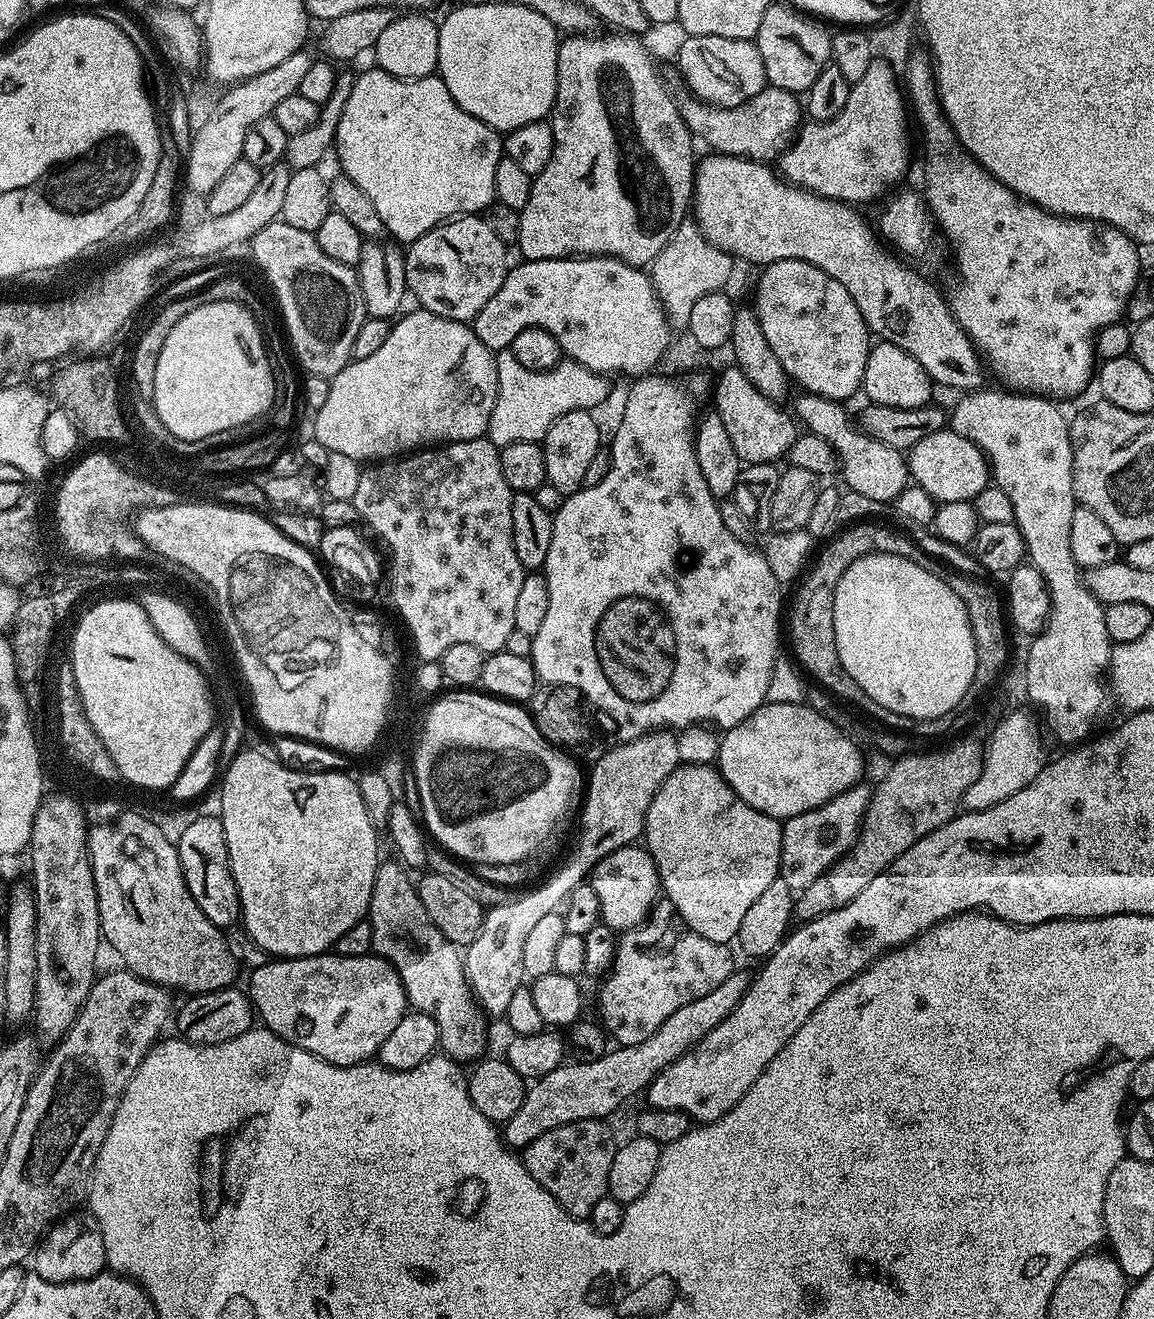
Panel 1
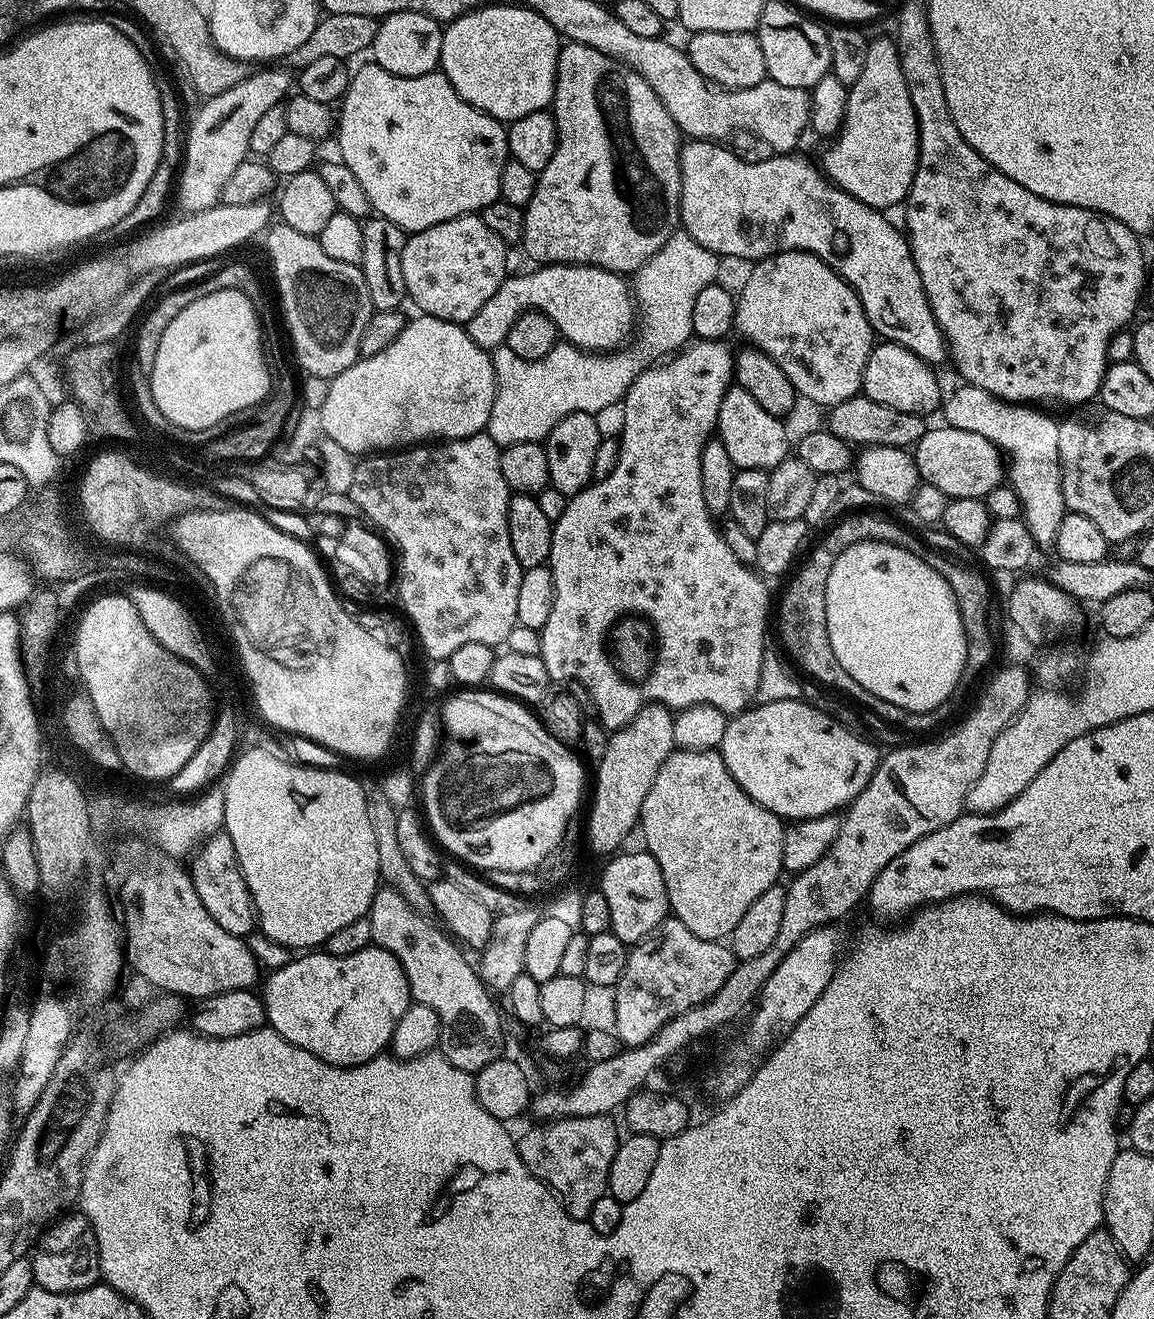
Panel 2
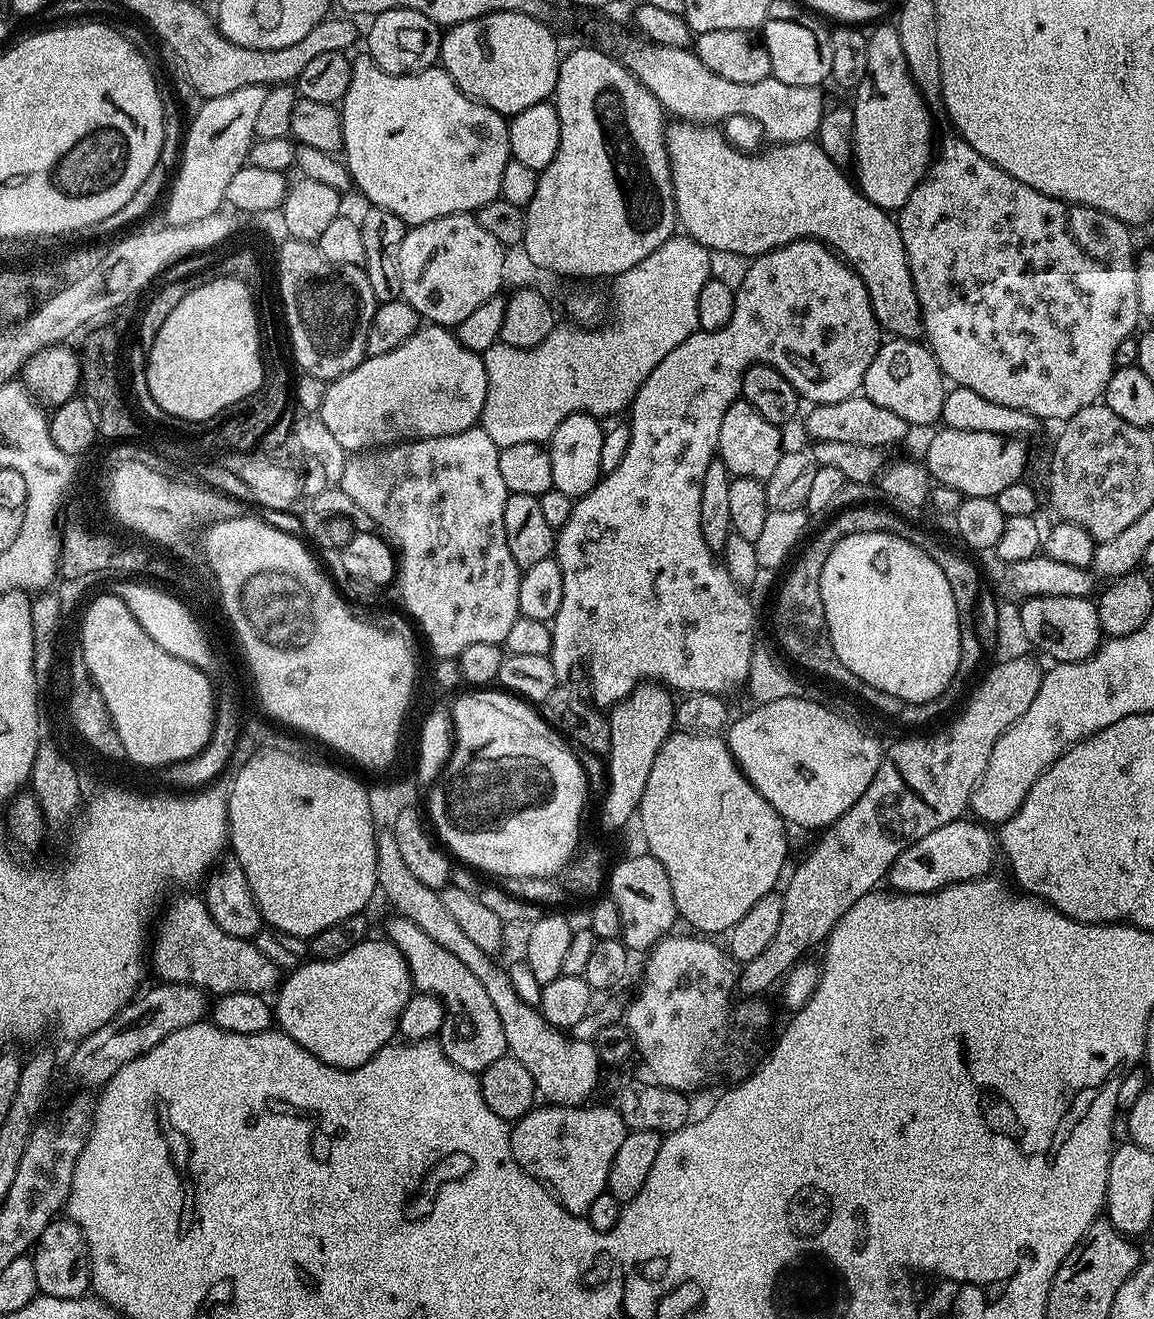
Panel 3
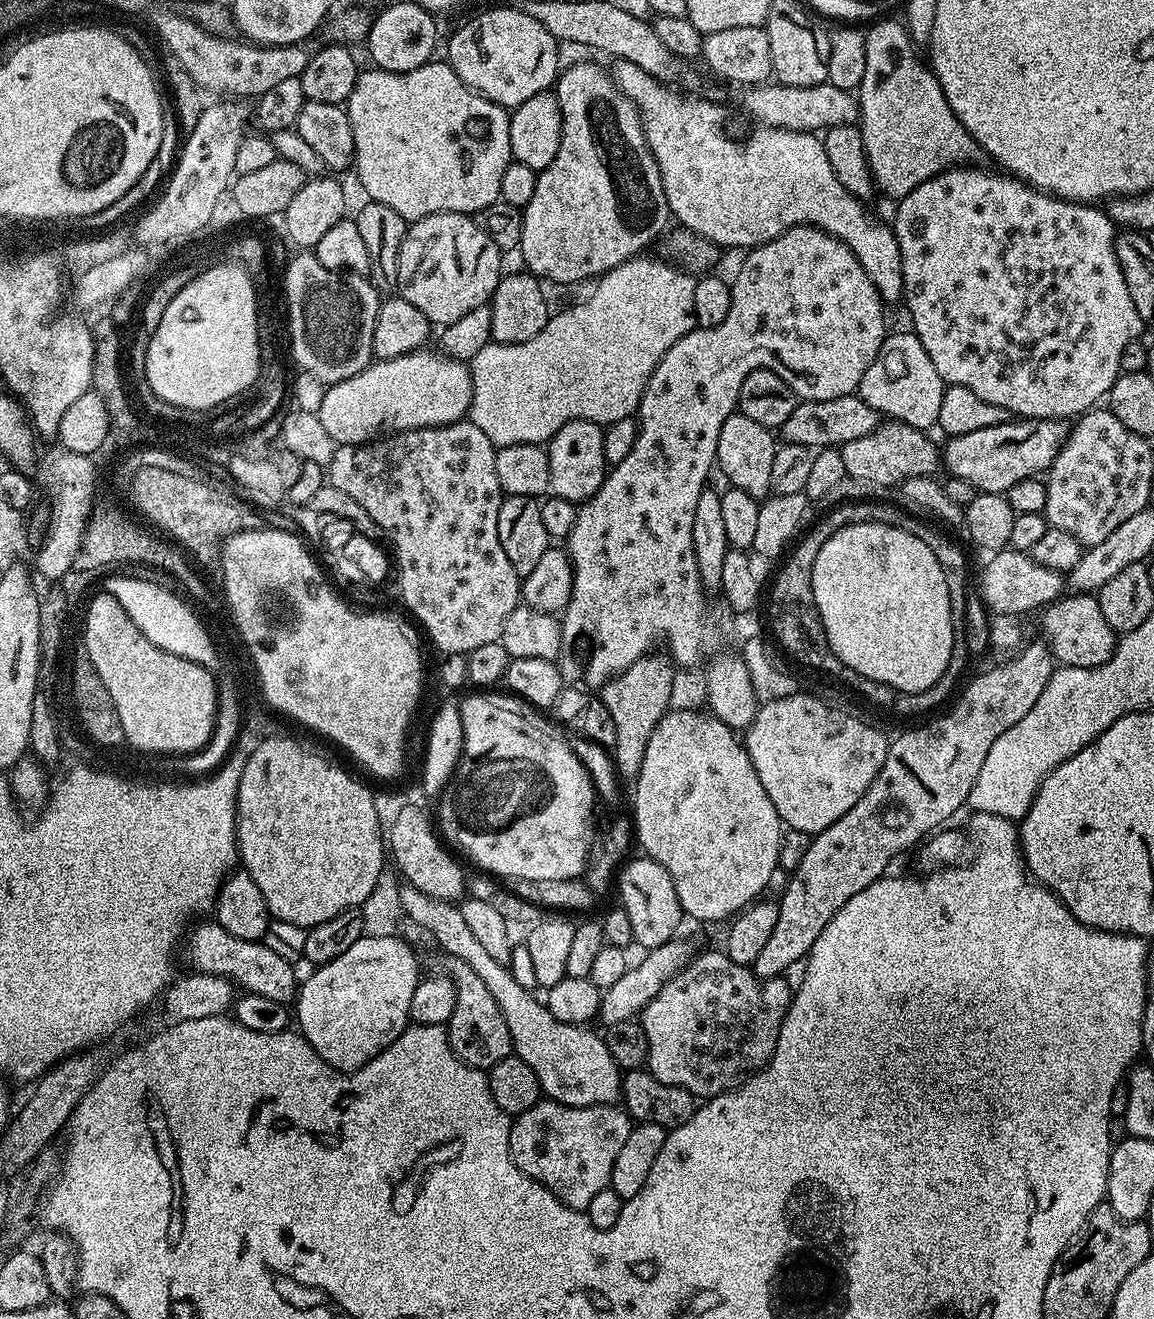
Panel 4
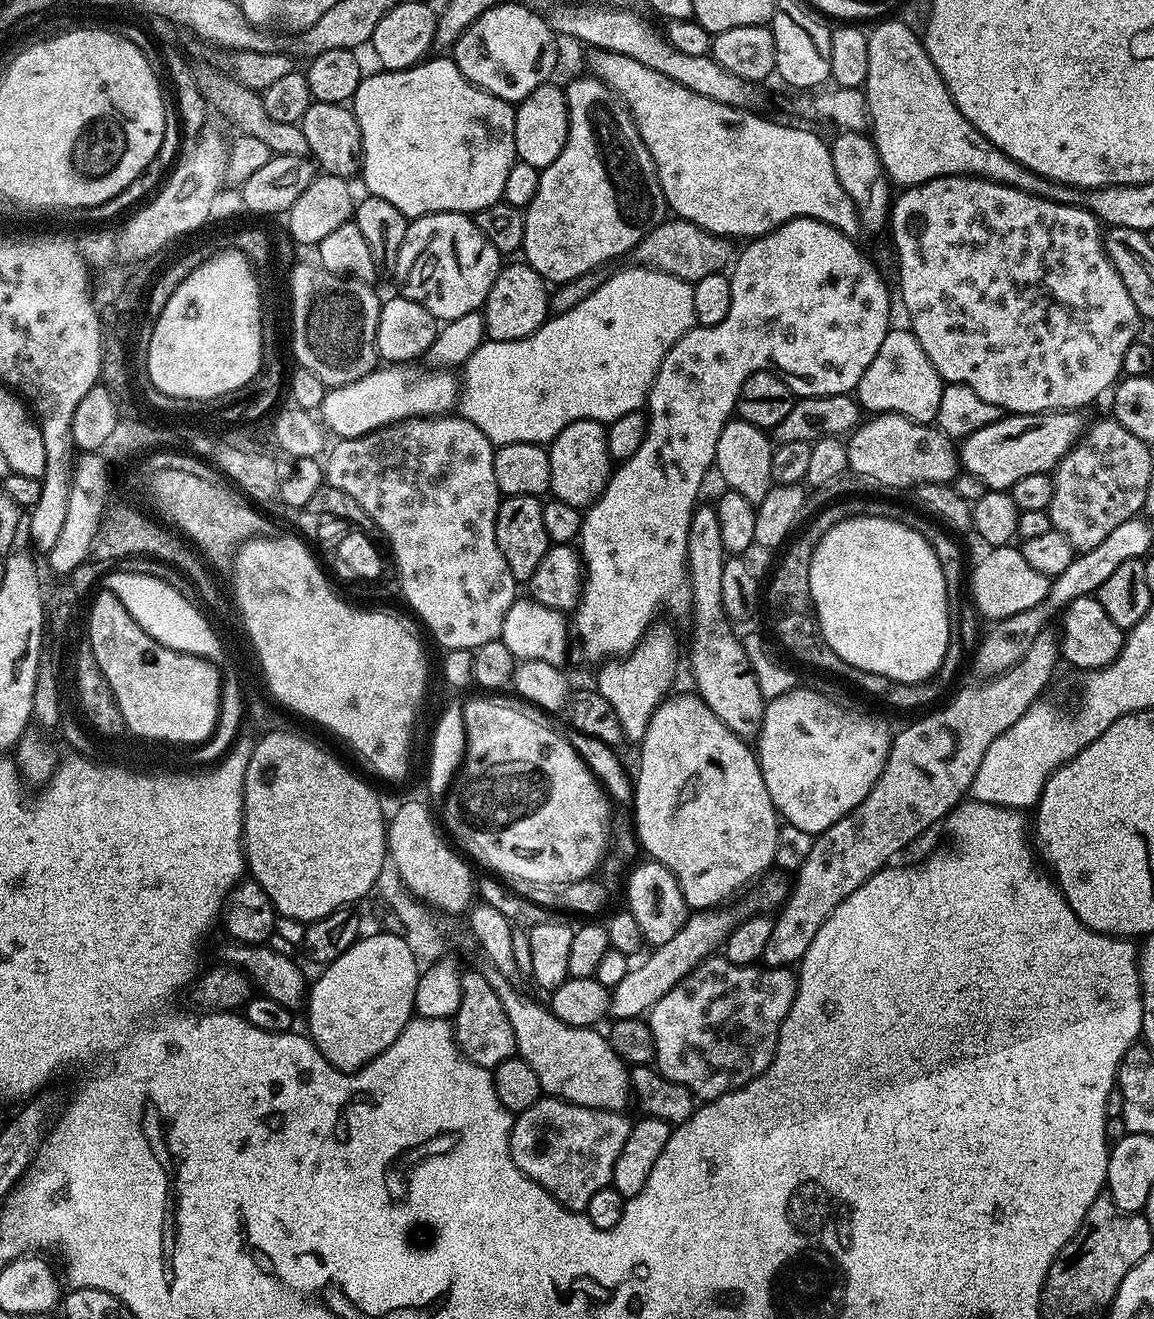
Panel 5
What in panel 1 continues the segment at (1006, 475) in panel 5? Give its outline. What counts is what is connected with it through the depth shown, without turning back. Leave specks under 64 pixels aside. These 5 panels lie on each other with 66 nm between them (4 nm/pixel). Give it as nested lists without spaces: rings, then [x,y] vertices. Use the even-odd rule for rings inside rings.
[[[948,426],[940,432],[922,438],[922,442],[907,449],[906,459],[911,483],[922,486],[922,490],[926,490],[926,494],[930,494],[937,505],[963,500],[972,501],[990,484],[990,469],[984,451],[974,446],[970,438],[962,438],[962,434],[953,432]]]

